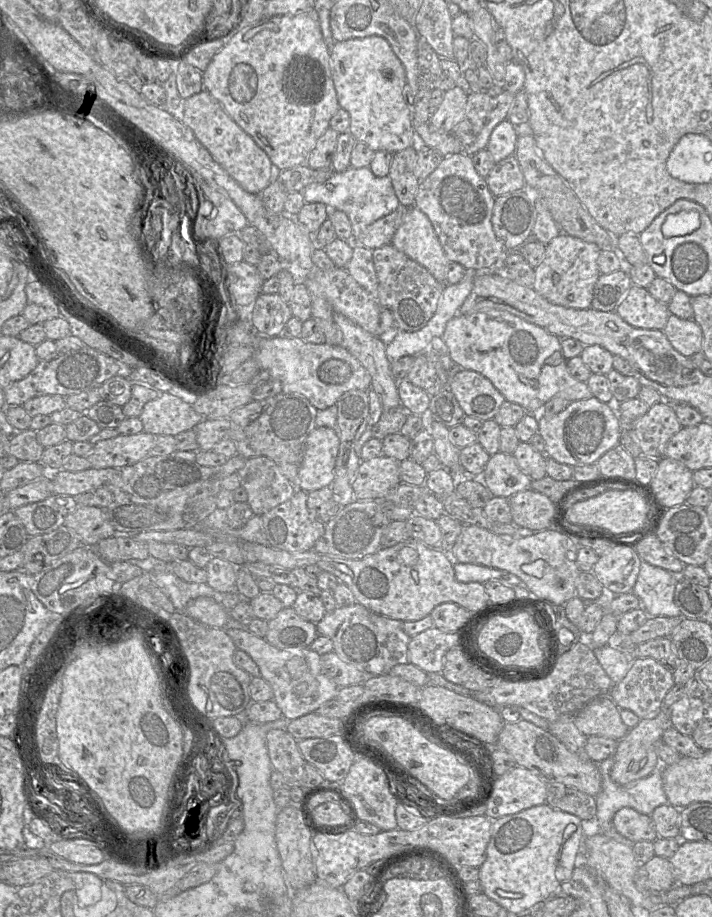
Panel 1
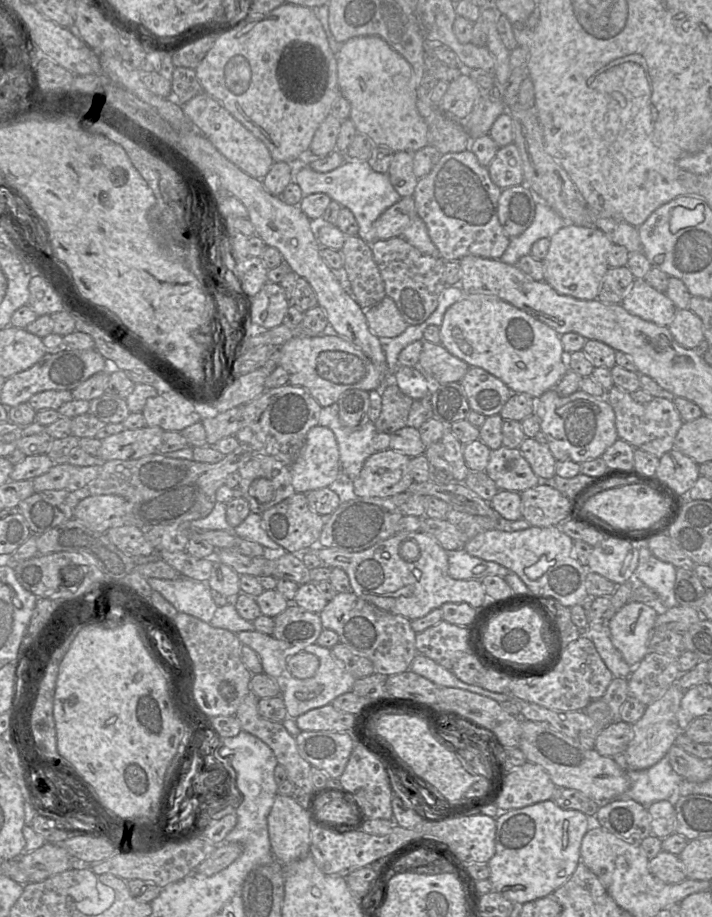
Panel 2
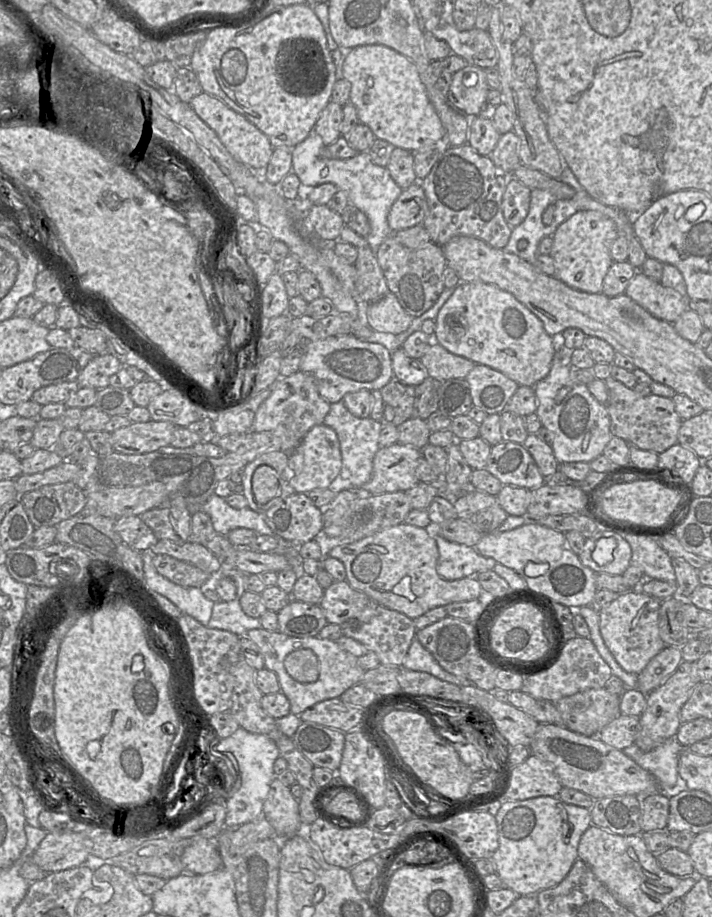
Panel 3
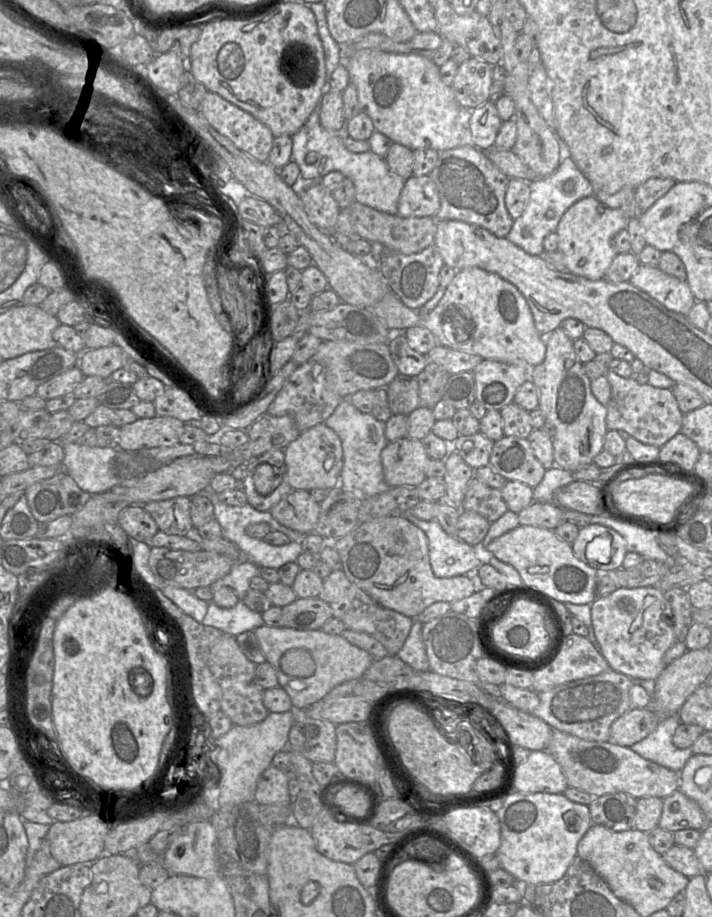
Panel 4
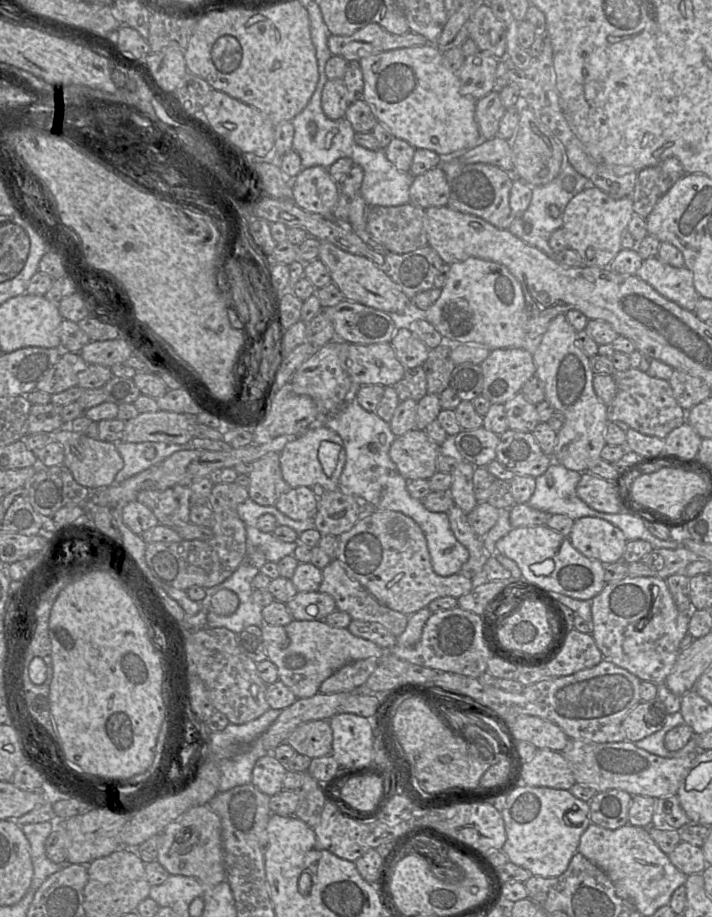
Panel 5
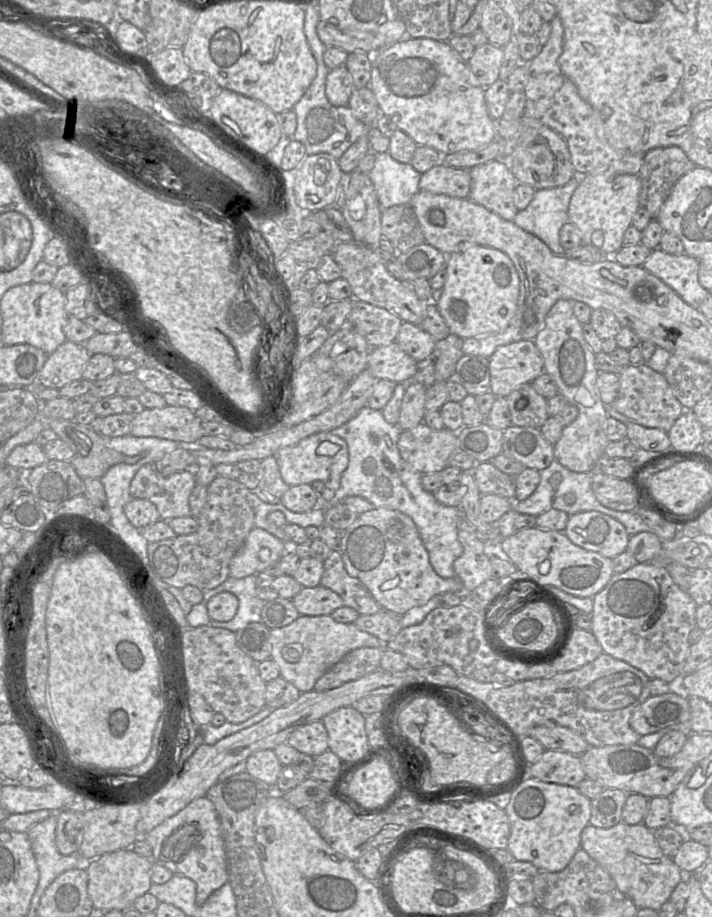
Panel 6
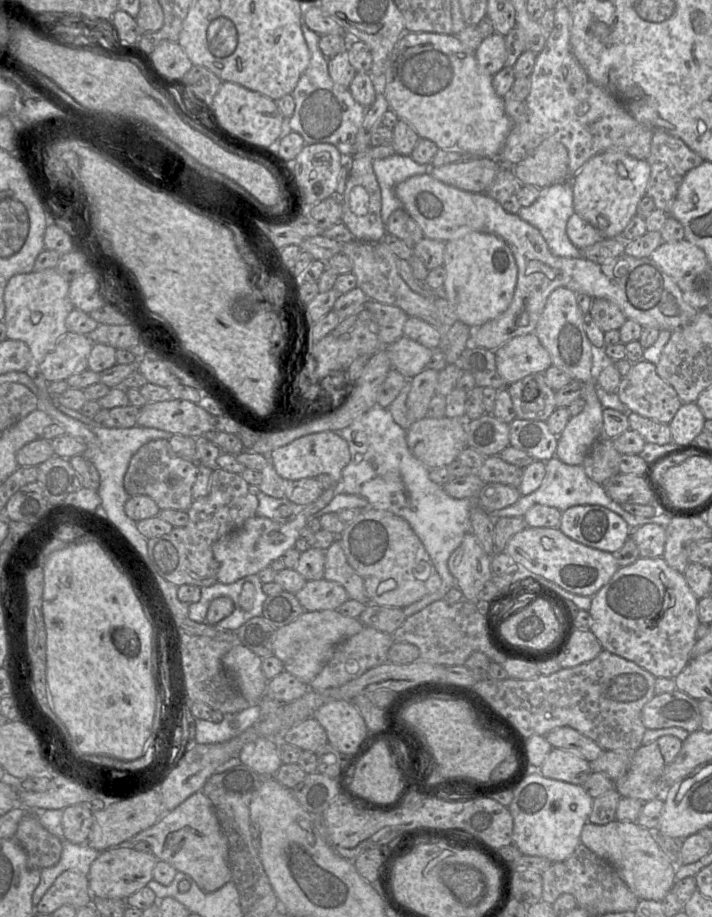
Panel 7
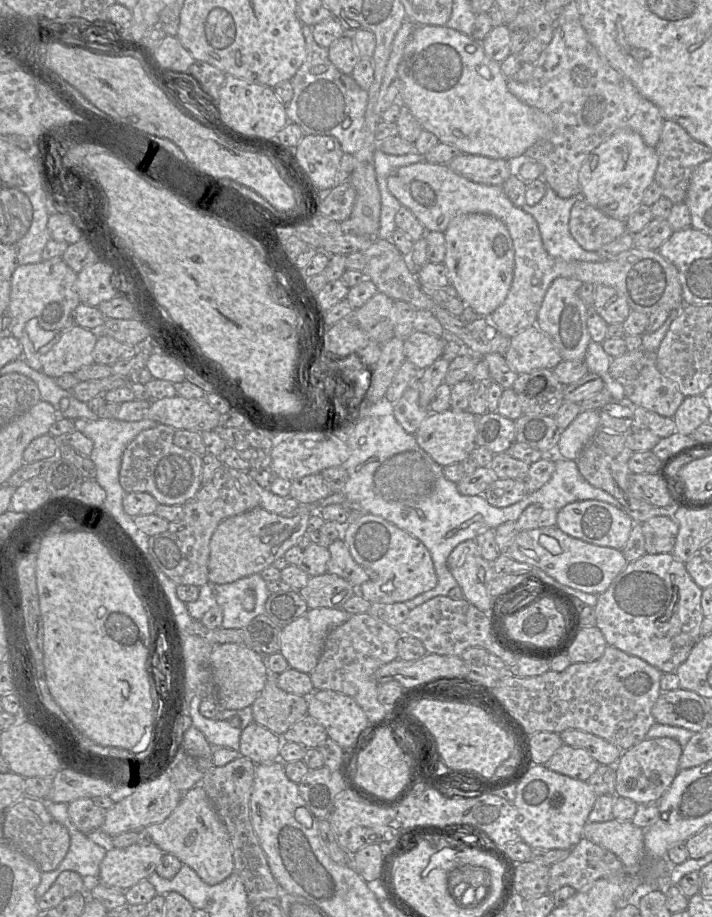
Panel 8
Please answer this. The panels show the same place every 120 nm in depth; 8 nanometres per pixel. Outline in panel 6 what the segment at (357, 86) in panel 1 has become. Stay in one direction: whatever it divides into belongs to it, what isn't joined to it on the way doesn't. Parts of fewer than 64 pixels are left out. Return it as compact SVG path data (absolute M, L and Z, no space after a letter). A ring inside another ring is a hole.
M405 35L395 44L369 54L372 54L372 67L367 87L377 100L380 114L390 117L397 129L409 135L417 145L428 146L447 155L480 149L496 138L496 122L488 115L485 89L477 84L468 63L461 59L448 41Z

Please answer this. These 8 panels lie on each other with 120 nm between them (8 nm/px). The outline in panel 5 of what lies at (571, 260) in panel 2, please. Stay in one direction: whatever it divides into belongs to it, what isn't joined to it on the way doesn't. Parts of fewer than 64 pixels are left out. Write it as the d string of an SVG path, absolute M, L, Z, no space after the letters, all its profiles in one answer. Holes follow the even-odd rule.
M587 185L568 202L565 208L562 229L567 248L575 250L581 256L584 266L609 267L622 249L621 235L633 213L631 196L614 199L596 186ZM588 247L593 247L595 250L593 259L588 259L586 256Z

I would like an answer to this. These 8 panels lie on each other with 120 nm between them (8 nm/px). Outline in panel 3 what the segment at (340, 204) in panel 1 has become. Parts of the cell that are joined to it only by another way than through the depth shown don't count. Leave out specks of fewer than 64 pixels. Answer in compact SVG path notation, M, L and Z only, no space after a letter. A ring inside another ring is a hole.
M313 128L305 140L292 148L292 172L306 187L332 183L339 190L346 192L349 202L361 210L369 220L370 232L365 239L376 254L384 240L392 235L387 217L392 204L403 189L395 183L386 167L379 166L372 161L368 151L360 152L347 159L328 159L322 157L322 150L325 147L322 138L314 132Z

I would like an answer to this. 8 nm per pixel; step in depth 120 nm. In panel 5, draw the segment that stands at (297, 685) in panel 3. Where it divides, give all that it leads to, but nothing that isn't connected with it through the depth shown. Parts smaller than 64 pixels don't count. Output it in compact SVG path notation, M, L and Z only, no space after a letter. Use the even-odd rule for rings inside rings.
M292 620L285 626L263 624L261 629L267 657L277 668L278 679L297 699L317 694L322 682L344 665L368 657L381 659L387 652L374 642L353 635L347 628L330 626L325 620Z

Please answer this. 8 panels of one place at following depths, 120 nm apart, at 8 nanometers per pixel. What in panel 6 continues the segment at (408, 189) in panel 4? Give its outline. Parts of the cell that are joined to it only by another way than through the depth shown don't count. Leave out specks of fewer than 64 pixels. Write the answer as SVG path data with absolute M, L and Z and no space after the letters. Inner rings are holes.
M438 164L421 175L419 190L451 197L468 198L470 184L469 169Z

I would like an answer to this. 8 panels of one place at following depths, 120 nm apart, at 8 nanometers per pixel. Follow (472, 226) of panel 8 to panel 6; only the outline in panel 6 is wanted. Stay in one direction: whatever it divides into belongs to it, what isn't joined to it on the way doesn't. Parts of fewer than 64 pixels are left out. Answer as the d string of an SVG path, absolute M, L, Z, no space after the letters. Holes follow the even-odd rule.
M472 245L462 252L446 256L447 280L437 304L450 333L462 339L504 331L517 312L519 298L519 275L512 260L502 251L480 245Z

